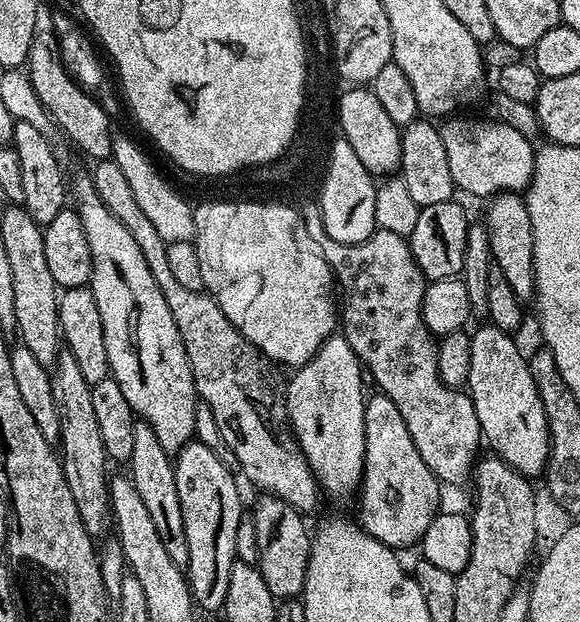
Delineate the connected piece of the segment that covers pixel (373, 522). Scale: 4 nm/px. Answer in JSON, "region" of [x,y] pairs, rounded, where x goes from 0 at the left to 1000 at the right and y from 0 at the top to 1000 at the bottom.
{"region":[[[638,635],[629,645],[629,754],[619,786],[619,841],[631,859],[679,884],[724,876],[736,846],[743,846],[762,815],[760,785],[762,773],[722,736],[688,653],[666,637]]]}

